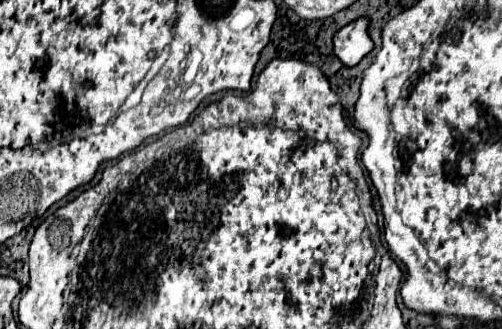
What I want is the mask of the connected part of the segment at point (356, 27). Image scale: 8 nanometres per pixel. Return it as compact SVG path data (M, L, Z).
M359 18L343 26L333 38L333 54L347 68L357 66L365 54L371 52L373 42L367 32L367 18Z

